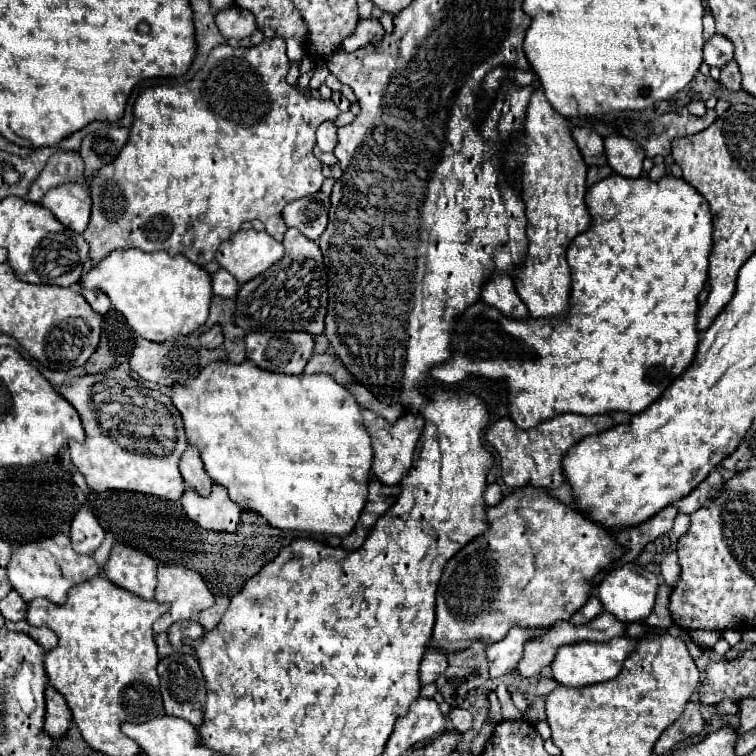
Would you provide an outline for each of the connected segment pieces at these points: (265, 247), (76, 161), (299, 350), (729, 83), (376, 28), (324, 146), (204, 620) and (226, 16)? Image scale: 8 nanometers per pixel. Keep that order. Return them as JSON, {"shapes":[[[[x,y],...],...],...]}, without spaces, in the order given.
{"shapes":[[[[240,229],[230,237],[230,241],[220,245],[214,261],[218,261],[220,267],[234,275],[234,279],[242,285],[280,261],[282,255],[284,245],[270,237],[266,231]]],[[[56,151],[46,161],[46,167],[40,171],[40,177],[32,181],[26,199],[38,203],[48,189],[70,181],[72,183],[82,181],[82,177],[84,177],[84,161],[78,151]]],[[[248,333],[246,359],[272,373],[300,375],[312,357],[314,337],[308,333]]],[[[730,61],[728,65],[722,67],[720,83],[730,91],[740,91],[740,69],[738,69],[736,61]]],[[[364,19],[358,23],[356,33],[352,33],[352,37],[344,39],[342,49],[344,51],[356,51],[356,49],[362,49],[366,45],[378,45],[382,41],[382,37],[384,37],[384,29],[382,29],[380,21]]],[[[332,121],[322,123],[316,131],[316,145],[322,151],[334,151],[336,141],[338,141],[337,130]]],[[[224,595],[216,597],[216,603],[198,615],[198,623],[200,623],[206,631],[214,629],[214,627],[220,623],[220,619],[222,619],[222,615],[224,615],[228,603],[230,603],[228,597],[224,597]]],[[[232,5],[224,11],[218,11],[214,21],[224,39],[246,39],[256,31],[254,15],[236,5]]]]}

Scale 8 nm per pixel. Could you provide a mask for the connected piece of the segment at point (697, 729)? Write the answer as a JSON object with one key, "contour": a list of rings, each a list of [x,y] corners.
{"contour":[[[688,703],[684,713],[660,735],[660,741],[656,741],[654,753],[658,753],[658,755],[668,753],[676,743],[684,741],[686,737],[700,735],[702,727],[704,727],[704,719],[702,719],[702,713],[700,713],[700,705]]]}

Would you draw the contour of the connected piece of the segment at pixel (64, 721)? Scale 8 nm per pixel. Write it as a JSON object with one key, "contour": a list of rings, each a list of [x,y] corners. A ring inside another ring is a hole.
{"contour":[[[46,687],[46,717],[44,717],[44,731],[52,739],[60,739],[72,723],[72,713],[64,701],[64,697],[52,687]]]}

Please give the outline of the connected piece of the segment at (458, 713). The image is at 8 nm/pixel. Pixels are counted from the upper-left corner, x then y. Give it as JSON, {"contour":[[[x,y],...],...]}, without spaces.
{"contour":[[[452,707],[450,709],[450,721],[454,725],[454,729],[458,733],[466,733],[472,725],[472,715],[466,711],[466,709],[460,709],[460,707]]]}

